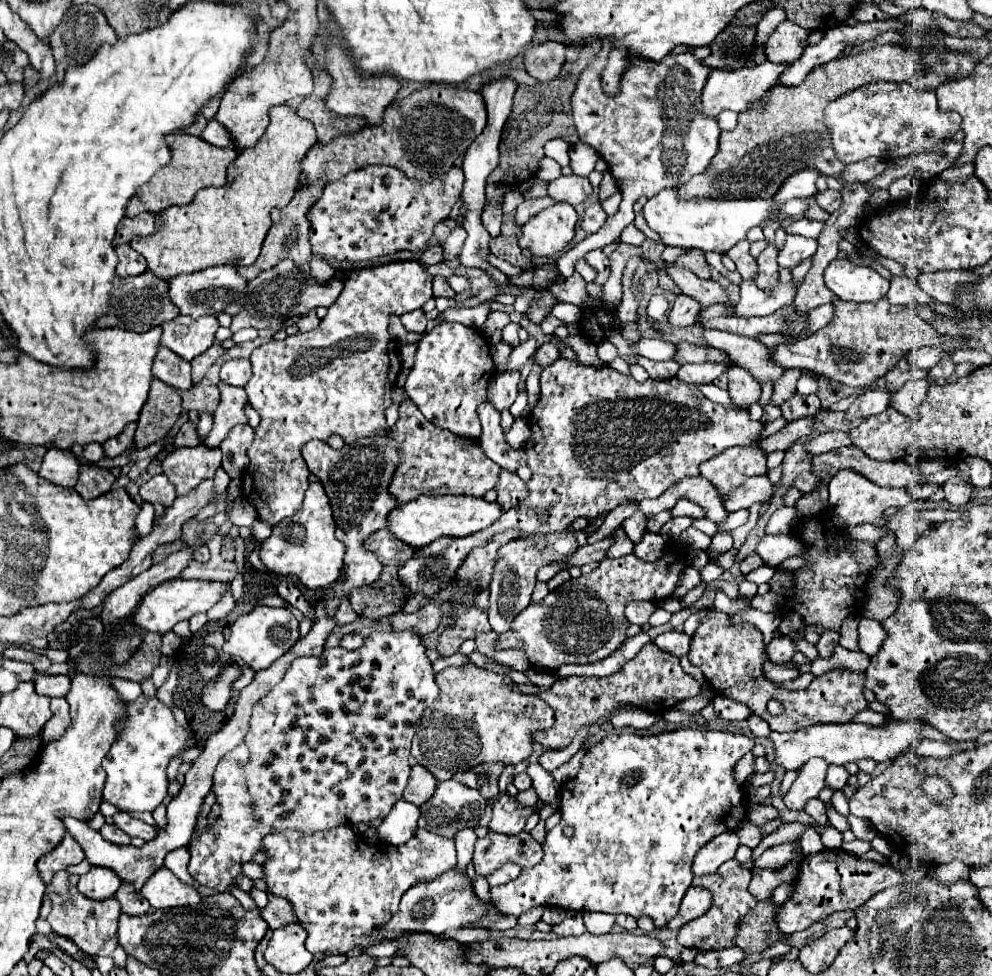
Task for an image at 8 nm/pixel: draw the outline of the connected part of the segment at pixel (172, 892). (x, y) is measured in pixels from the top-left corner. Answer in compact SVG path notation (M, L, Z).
M160 867L142 887L142 897L154 909L172 909L188 907L200 901L200 895L194 887L184 885L168 867Z

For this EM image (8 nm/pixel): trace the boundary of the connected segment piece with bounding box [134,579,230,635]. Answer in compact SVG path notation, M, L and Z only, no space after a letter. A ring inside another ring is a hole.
M172 579L166 583L160 583L158 587L154 587L150 593L144 595L144 599L140 601L140 605L136 607L134 613L134 623L146 631L154 631L154 633L168 633L172 631L172 627L178 621L186 621L196 613L206 613L212 605L216 605L222 595L230 589L228 583L218 583L218 581L182 581L182 579Z

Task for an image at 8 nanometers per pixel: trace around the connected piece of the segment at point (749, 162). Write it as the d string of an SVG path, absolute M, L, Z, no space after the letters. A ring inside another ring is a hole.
M878 45L872 47L868 51L862 51L858 55L846 55L846 57L838 57L826 65L820 65L816 69L812 69L808 73L808 77L804 79L804 83L796 85L796 87L784 87L784 85L776 85L770 91L770 101L766 105L766 109L760 109L758 105L754 105L750 111L744 111L738 117L738 127L730 133L722 133L720 135L720 147L718 147L718 155L714 155L710 167L692 177L688 183L680 185L678 191L682 197L692 199L692 197L702 197L702 195L714 195L716 199L752 199L752 197L774 197L774 193L782 187L782 183L802 171L802 169L818 169L824 175L838 175L844 165L838 161L838 157L834 155L832 149L832 139L828 139L830 129L824 125L824 109L830 101L838 99L840 95L846 95L862 85L868 83L876 83L876 81L910 81L912 75L914 79L922 77L926 71L924 67L924 57L918 55L916 51L902 47L902 45Z

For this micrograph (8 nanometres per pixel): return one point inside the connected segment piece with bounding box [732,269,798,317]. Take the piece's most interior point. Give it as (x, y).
(753, 301)

